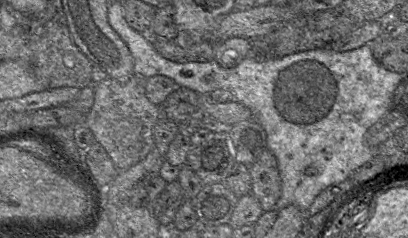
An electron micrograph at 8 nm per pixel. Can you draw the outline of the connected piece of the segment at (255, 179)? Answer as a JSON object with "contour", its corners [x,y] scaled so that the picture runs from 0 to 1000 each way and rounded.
{"contour":[[[647,630],[613,697],[613,735],[615,815],[635,845],[645,891],[674,878],[689,819],[689,748],[674,655],[659,630]]]}

